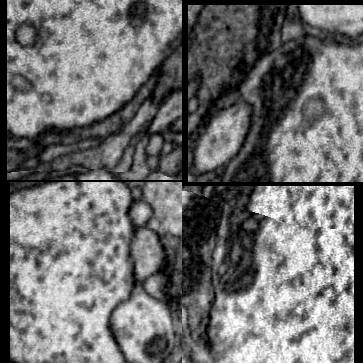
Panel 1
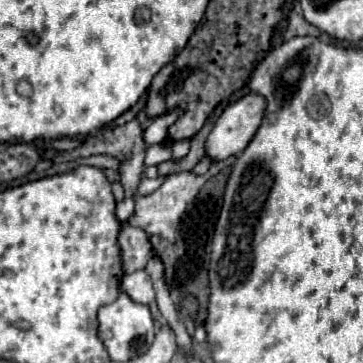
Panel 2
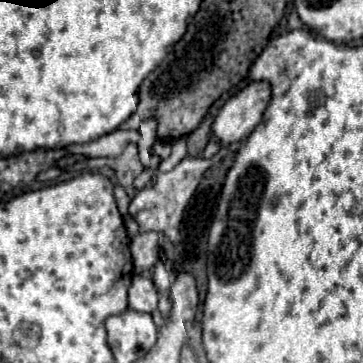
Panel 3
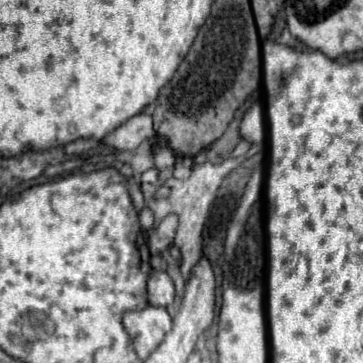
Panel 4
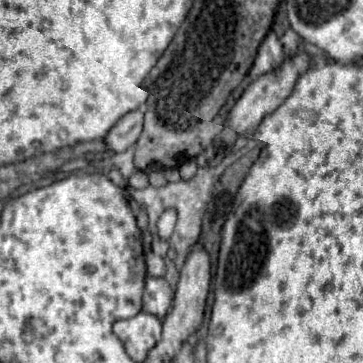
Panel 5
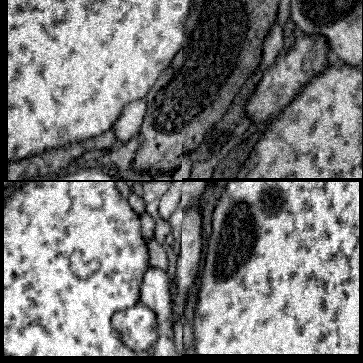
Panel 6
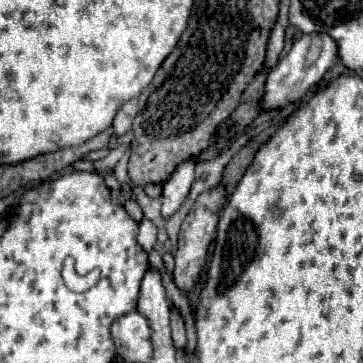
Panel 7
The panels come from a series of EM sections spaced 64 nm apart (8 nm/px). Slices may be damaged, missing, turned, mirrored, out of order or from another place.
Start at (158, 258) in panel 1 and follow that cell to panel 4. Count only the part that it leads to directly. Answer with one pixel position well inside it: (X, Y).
(162, 238)

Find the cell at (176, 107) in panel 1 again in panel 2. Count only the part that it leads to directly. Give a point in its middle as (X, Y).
(156, 133)

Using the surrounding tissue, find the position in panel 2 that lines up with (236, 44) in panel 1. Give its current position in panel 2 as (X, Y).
(241, 40)

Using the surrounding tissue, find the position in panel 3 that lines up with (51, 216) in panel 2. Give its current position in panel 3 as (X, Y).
(53, 224)

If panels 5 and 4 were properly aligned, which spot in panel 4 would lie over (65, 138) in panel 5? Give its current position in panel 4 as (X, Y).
(73, 135)

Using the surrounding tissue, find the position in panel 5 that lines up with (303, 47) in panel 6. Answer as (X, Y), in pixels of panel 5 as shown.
(298, 48)

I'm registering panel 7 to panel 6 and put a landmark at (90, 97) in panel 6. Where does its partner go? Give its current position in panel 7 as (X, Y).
(82, 99)

